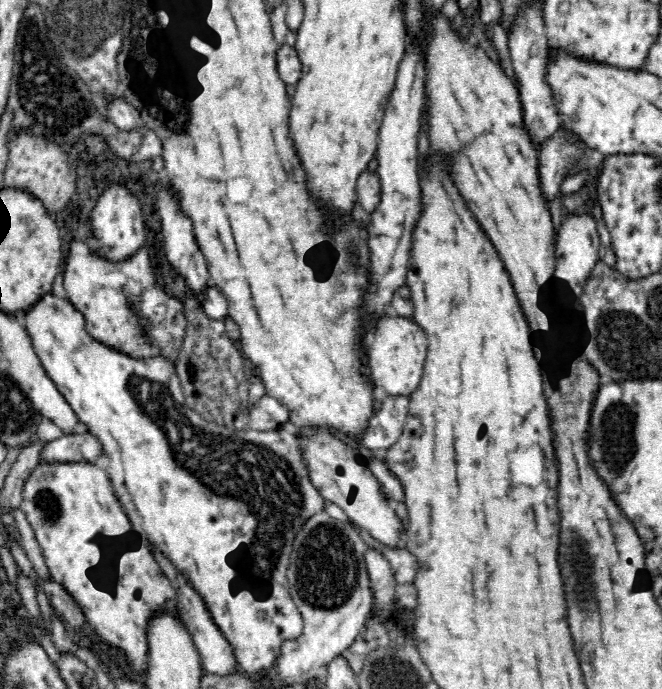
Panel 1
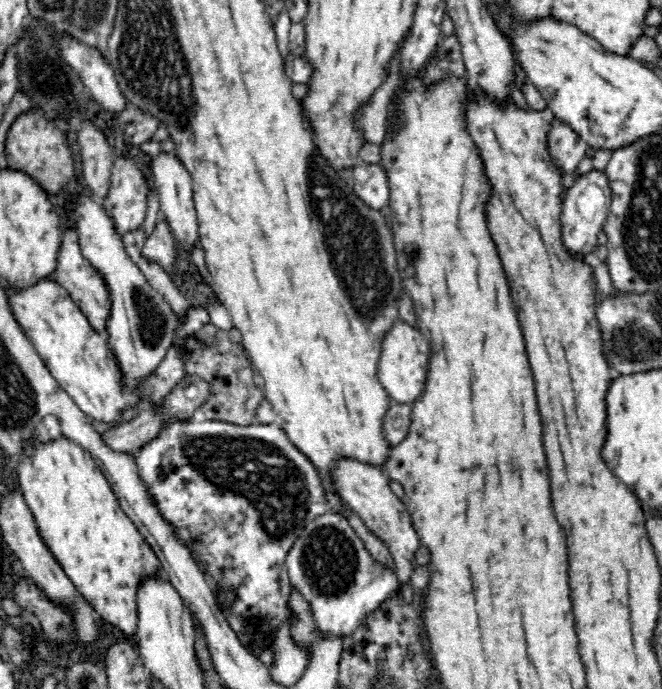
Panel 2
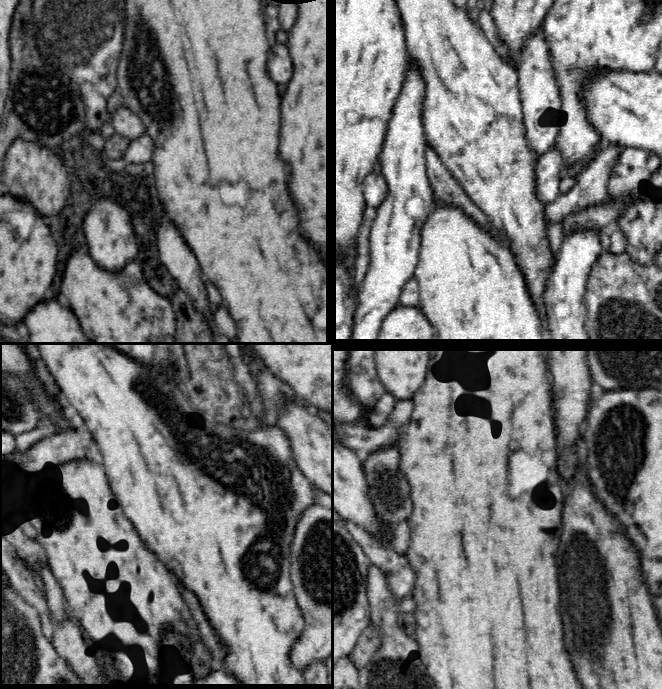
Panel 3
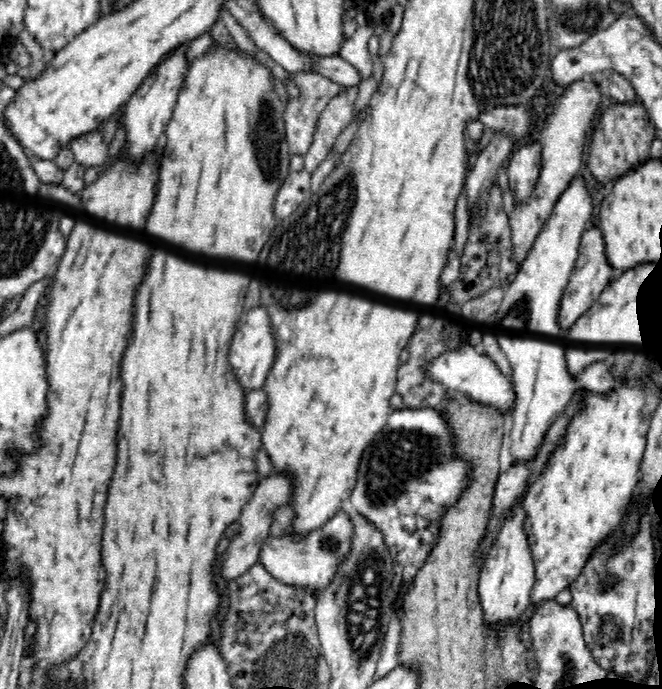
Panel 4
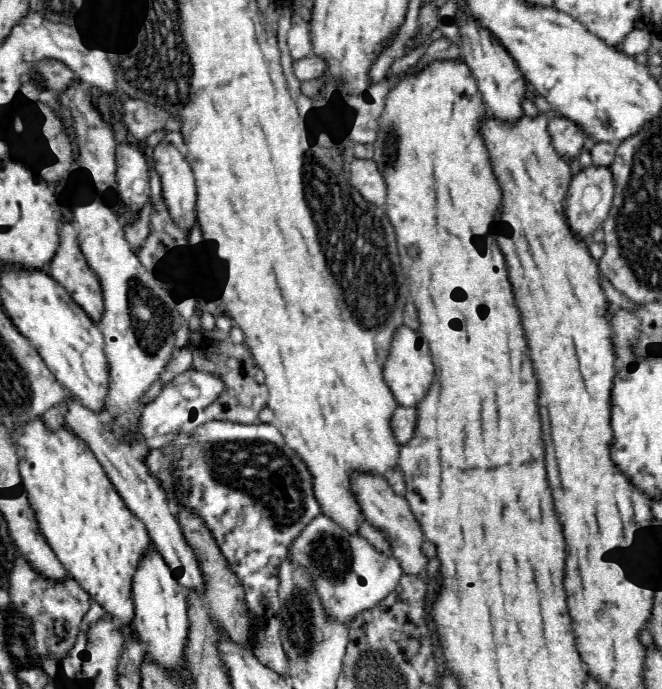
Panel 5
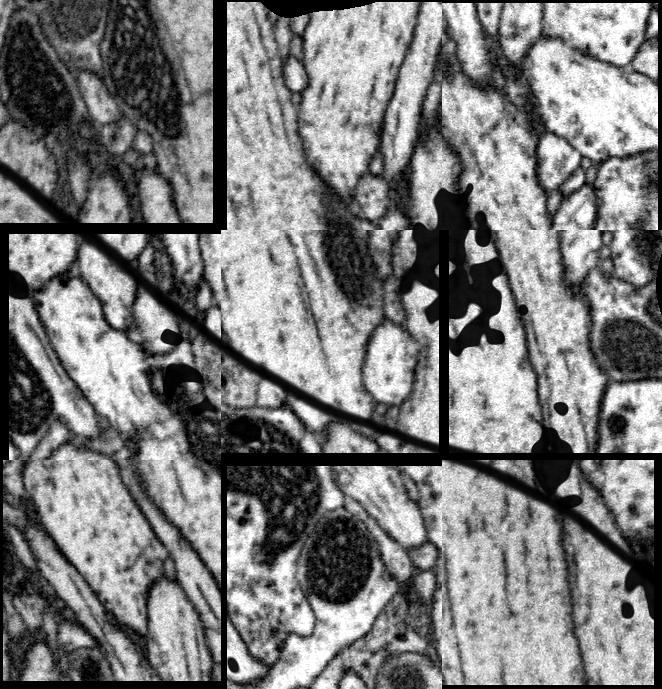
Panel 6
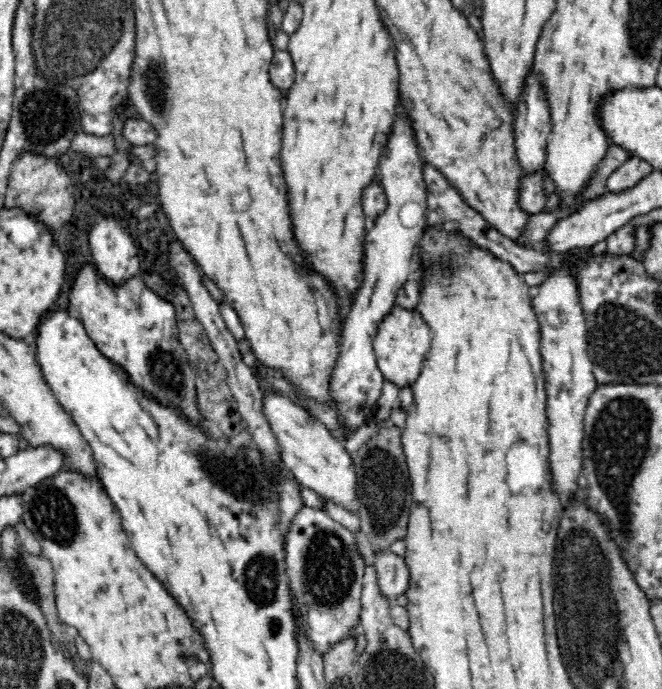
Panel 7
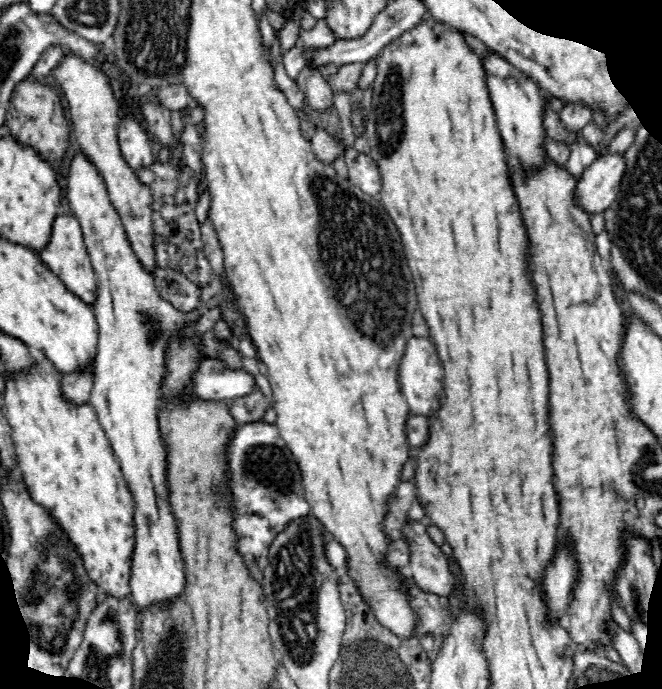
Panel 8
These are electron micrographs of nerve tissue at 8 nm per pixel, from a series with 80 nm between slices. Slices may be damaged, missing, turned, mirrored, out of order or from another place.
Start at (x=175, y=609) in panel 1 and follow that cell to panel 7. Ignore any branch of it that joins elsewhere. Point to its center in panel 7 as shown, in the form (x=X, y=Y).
(x=142, y=637)

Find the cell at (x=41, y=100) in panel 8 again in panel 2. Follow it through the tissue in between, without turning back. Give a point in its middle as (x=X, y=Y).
(x=38, y=148)

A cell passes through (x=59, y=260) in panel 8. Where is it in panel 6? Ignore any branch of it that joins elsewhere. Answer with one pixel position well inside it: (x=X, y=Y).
(x=111, y=276)

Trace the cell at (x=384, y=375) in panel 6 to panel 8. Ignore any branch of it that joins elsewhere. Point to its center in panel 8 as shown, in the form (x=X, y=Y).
(x=420, y=375)

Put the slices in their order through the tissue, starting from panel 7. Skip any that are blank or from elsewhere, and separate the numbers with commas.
7, 3, 1, 6, 2, 5, 4, 8

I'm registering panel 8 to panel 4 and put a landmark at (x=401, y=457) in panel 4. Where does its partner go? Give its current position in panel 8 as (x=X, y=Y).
(x=263, y=468)

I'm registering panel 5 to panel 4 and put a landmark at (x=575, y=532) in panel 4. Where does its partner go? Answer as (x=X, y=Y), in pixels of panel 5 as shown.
(x=88, y=542)

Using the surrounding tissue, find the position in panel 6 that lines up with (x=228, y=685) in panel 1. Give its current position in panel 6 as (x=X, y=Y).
(x=237, y=687)

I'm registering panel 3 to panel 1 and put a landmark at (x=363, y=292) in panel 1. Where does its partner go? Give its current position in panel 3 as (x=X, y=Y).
(x=368, y=286)

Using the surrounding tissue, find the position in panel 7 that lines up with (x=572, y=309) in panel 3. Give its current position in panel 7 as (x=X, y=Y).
(x=567, y=315)

